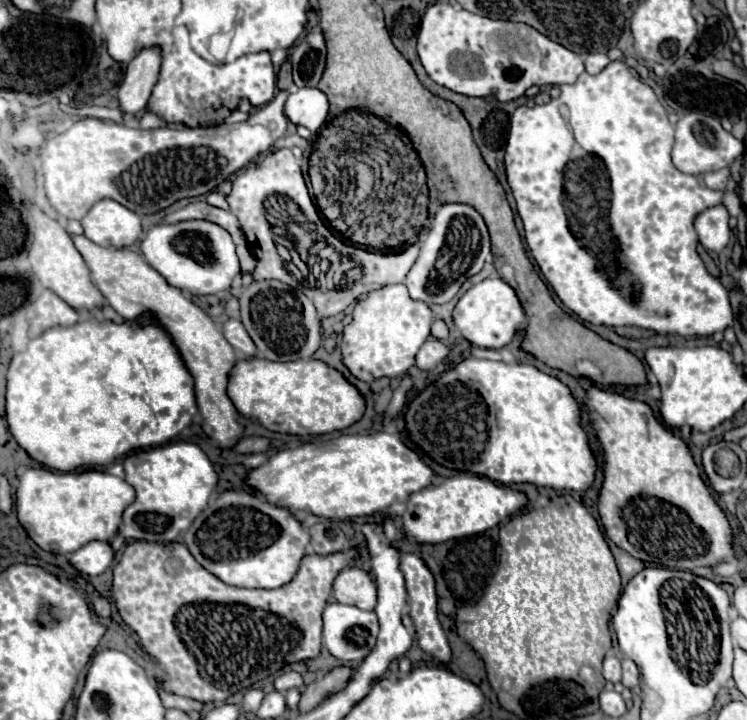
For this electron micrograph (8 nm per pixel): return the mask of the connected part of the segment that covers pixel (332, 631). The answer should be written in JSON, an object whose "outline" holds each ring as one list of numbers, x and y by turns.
{"outline":[[334,602,334,604,328,604,324,608,322,622,324,622,324,628,322,628,322,644,338,660,344,660,344,662,362,660,364,656,370,654,370,650,376,644,378,618,376,618,374,612,366,612,366,610,360,610,356,606,346,606,346,604]]}

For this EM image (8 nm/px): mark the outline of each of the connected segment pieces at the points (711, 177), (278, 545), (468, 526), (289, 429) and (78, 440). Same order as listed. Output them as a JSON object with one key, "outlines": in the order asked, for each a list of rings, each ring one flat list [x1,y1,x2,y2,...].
{"outlines":[[[726,168,724,170,716,170,716,172,708,172,708,174,704,174,704,184,710,190,724,190,726,182,728,182,728,176,730,176,730,172]],[[228,490,228,492,222,492,218,498,208,500,202,514,186,530,184,542,188,550,192,552,192,556,208,572,218,576,222,582,230,586,240,586,240,588,266,588,268,590,268,588,280,588,294,578,300,566,300,560,306,554,310,536,290,510,274,506,256,494]],[[458,474,446,478,440,486,428,486,408,496,406,512,402,514,402,534,416,544,442,544,452,538,464,538,486,532,504,518,516,514,526,504,522,492,500,486,476,474]],[[238,358,228,374,228,398,242,418,254,418,270,432,318,436,344,430,364,414,364,398,334,368,320,360,268,362,262,358]],[[150,316,122,326,88,318,68,328,50,328,30,340,26,350,14,354,8,368,8,428,30,458,58,472,72,472,80,466,106,466,132,450,166,444,190,426,196,412,194,380,166,330,154,324]]]}

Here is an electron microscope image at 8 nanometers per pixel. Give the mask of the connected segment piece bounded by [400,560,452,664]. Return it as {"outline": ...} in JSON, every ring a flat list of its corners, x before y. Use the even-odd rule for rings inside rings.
{"outline":[[402,560,400,562,400,572,404,574,404,586,408,590,408,606,410,606,410,618,416,628,416,640,420,648,438,658,442,664,450,664,452,652,446,640,446,632,438,620,438,610,436,610,436,590,434,590,434,578,430,570,424,566,422,560]]}

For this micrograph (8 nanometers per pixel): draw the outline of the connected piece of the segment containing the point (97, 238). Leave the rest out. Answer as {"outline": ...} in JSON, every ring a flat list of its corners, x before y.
{"outline":[[114,200,96,202,82,218,84,236,104,248,132,246,140,234,140,216]]}

